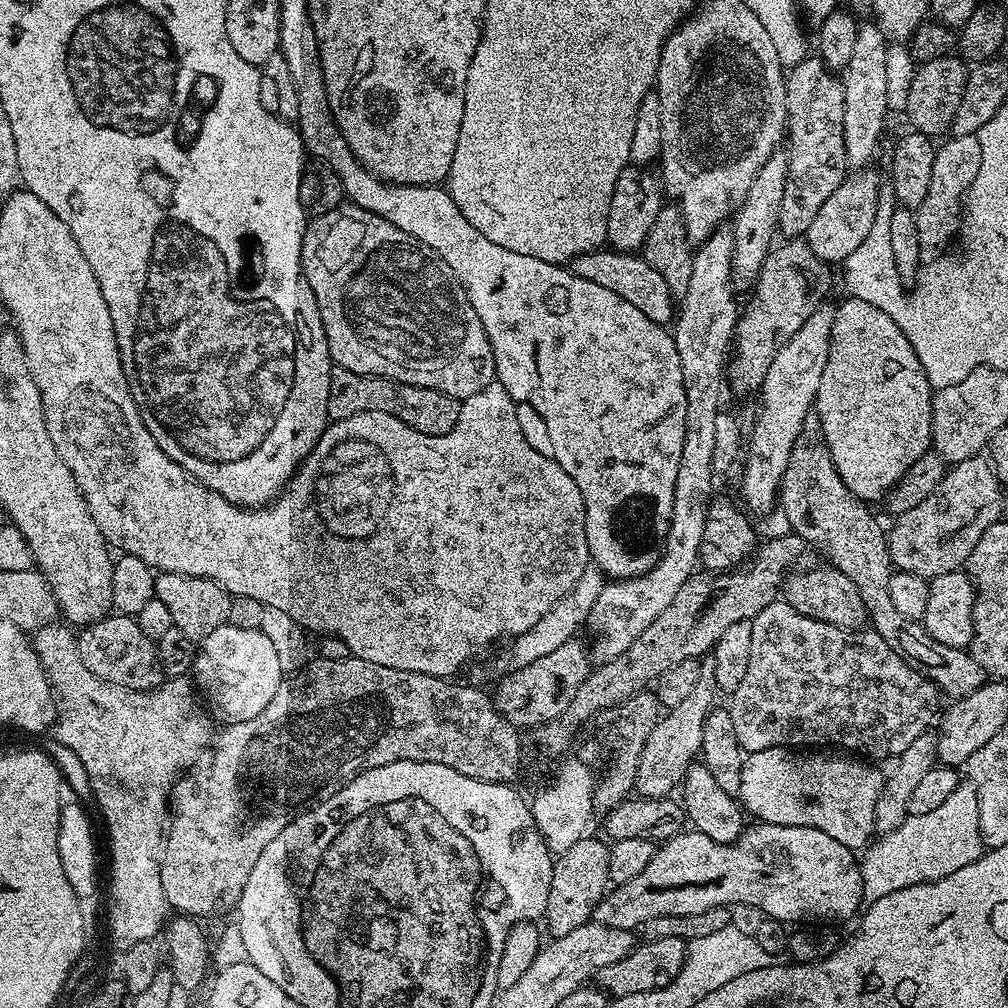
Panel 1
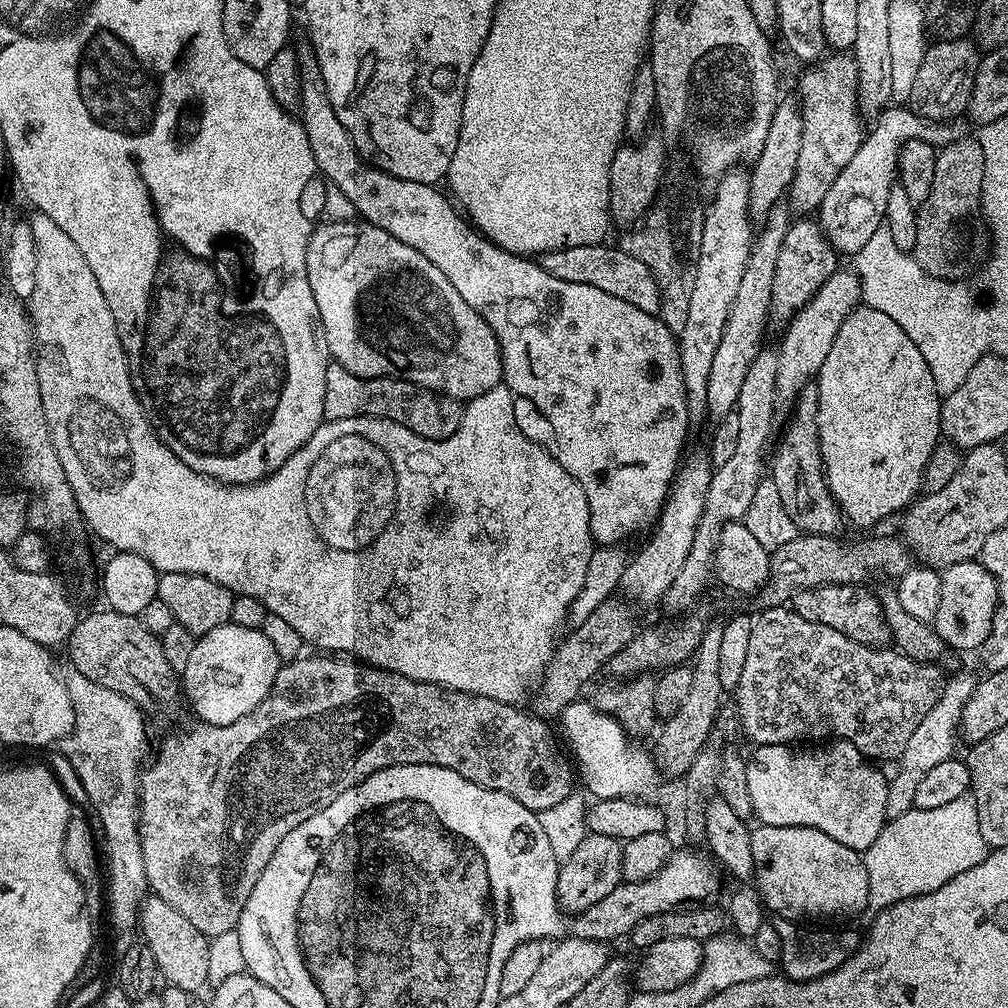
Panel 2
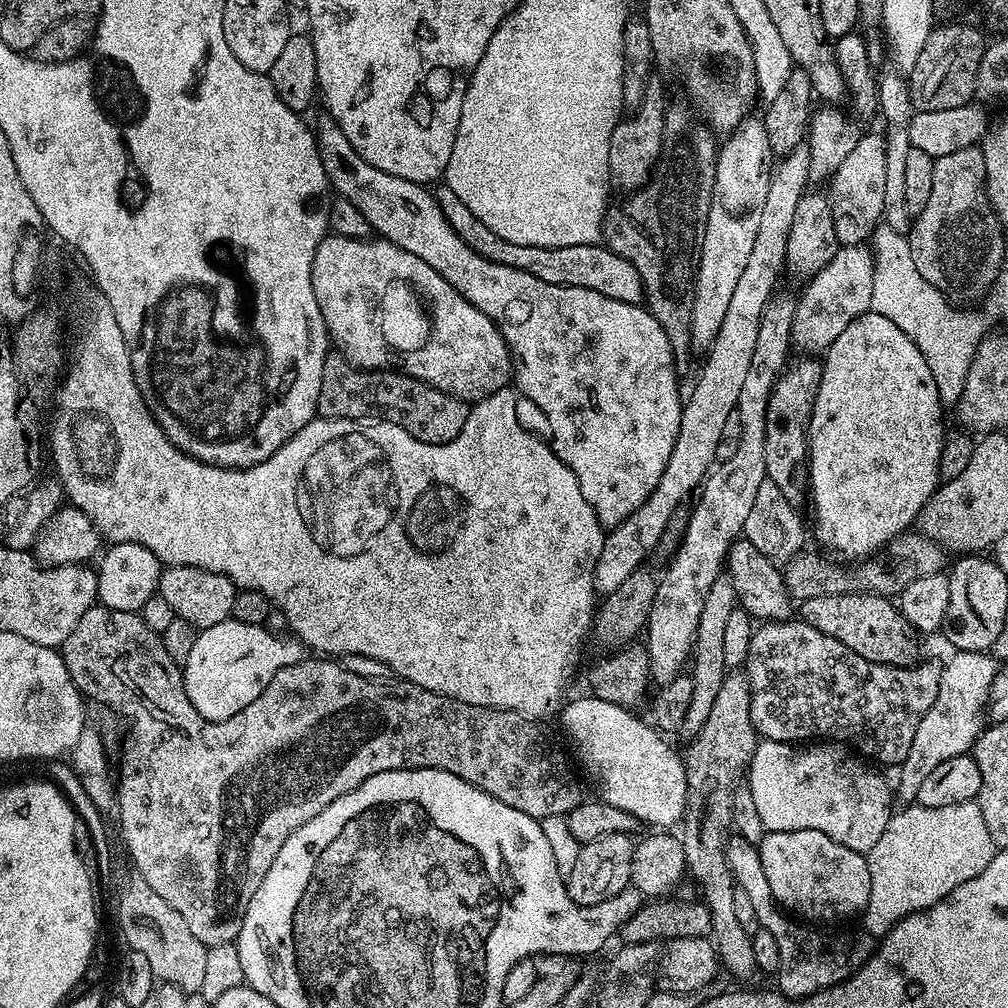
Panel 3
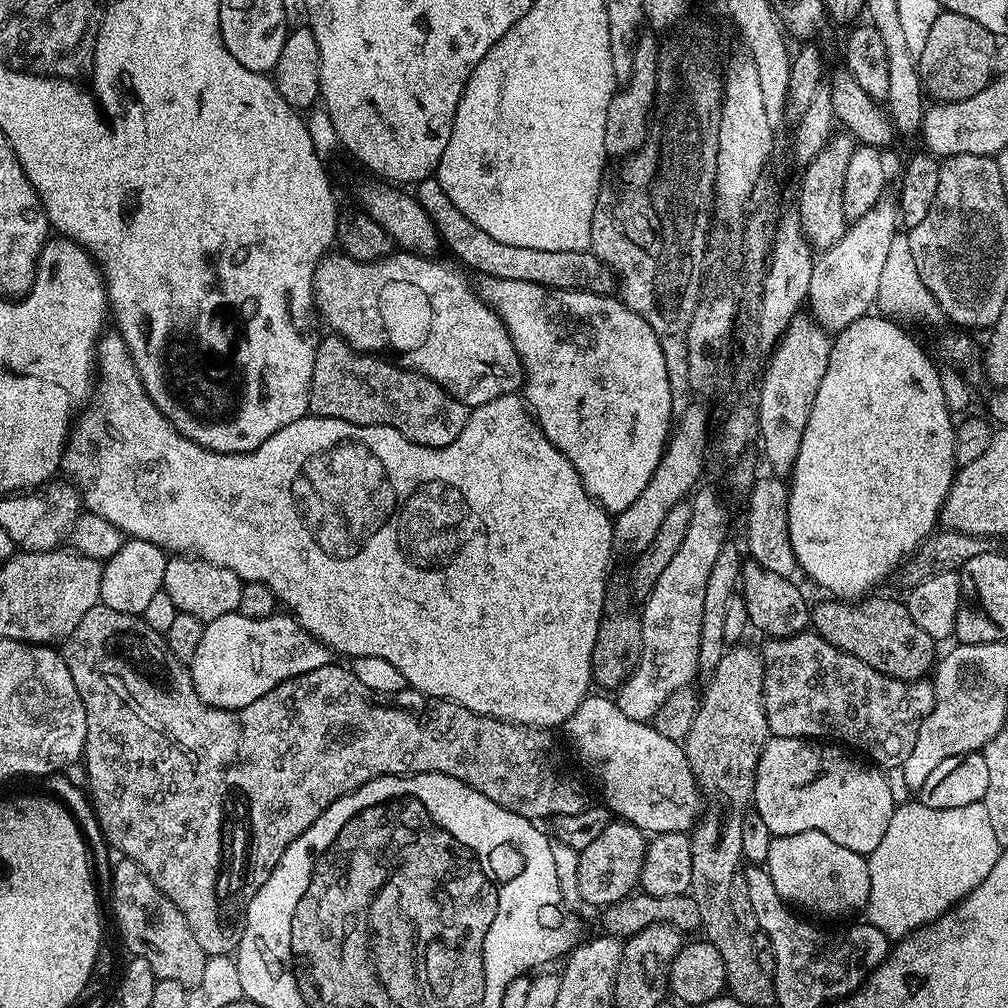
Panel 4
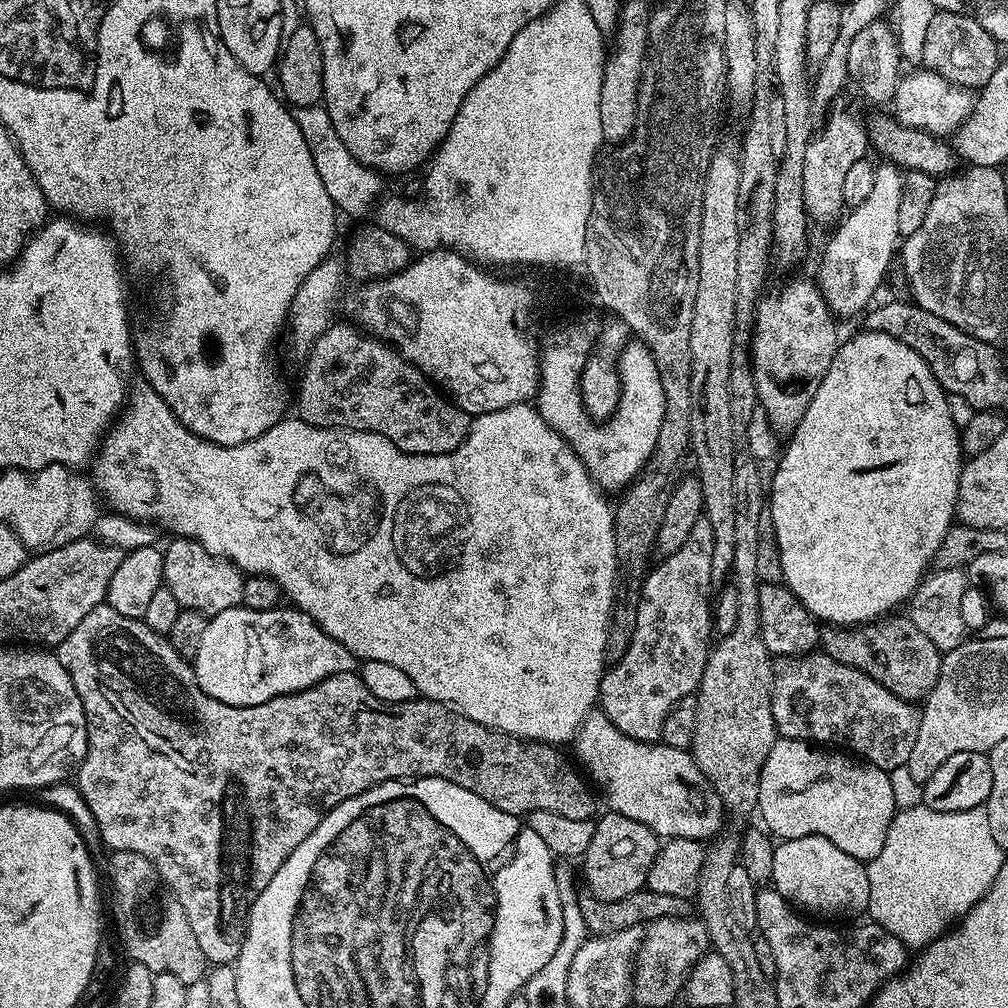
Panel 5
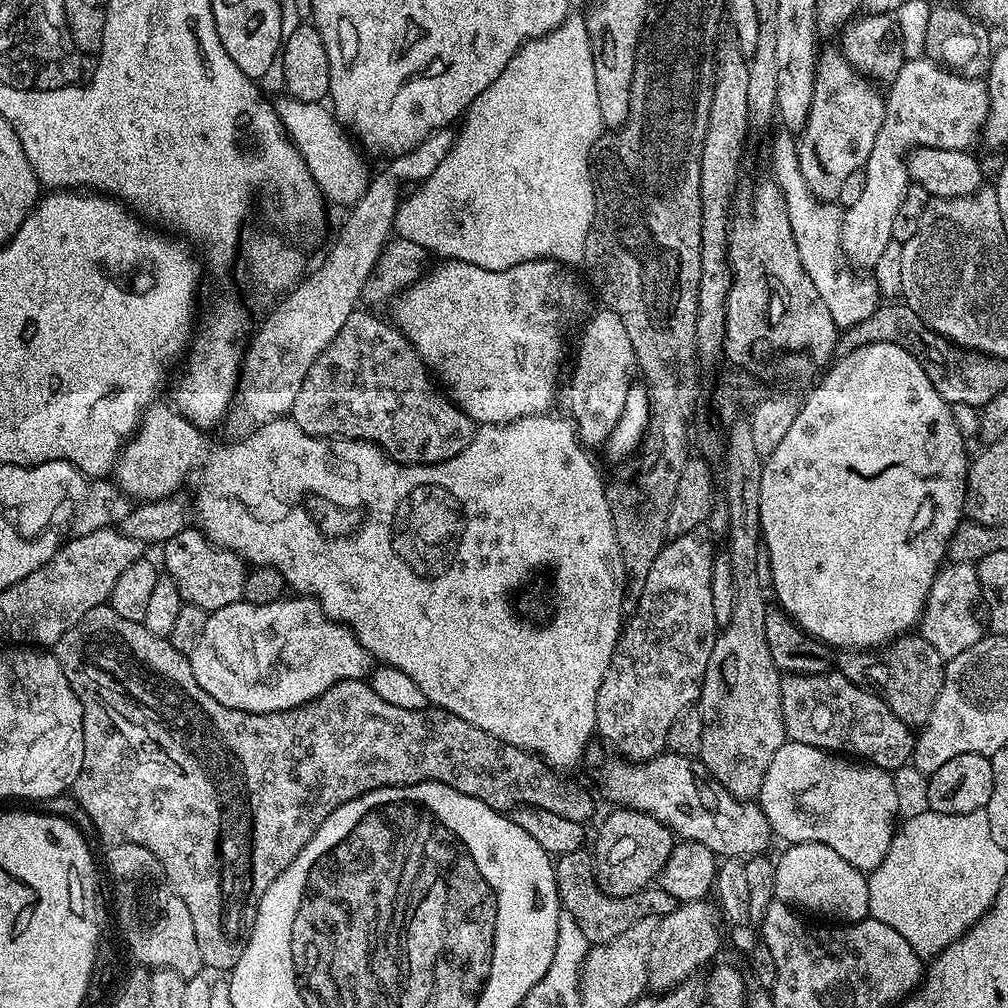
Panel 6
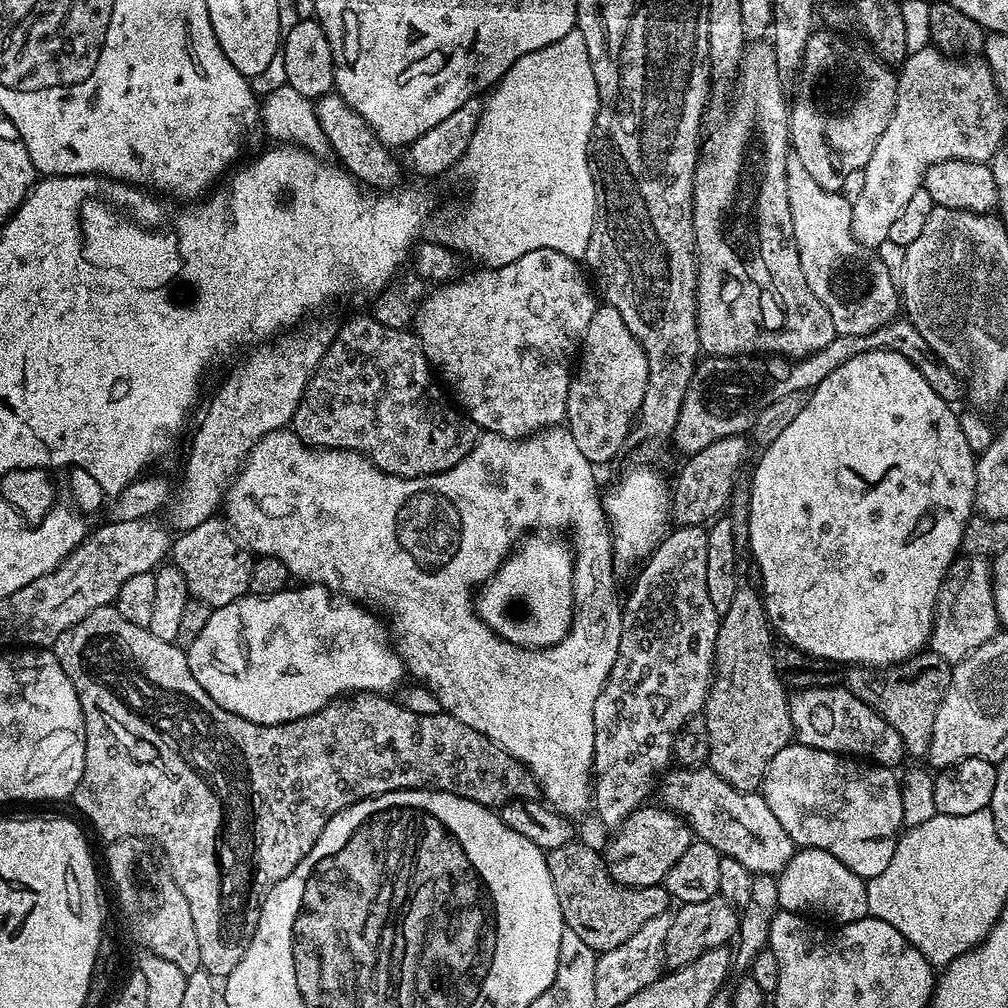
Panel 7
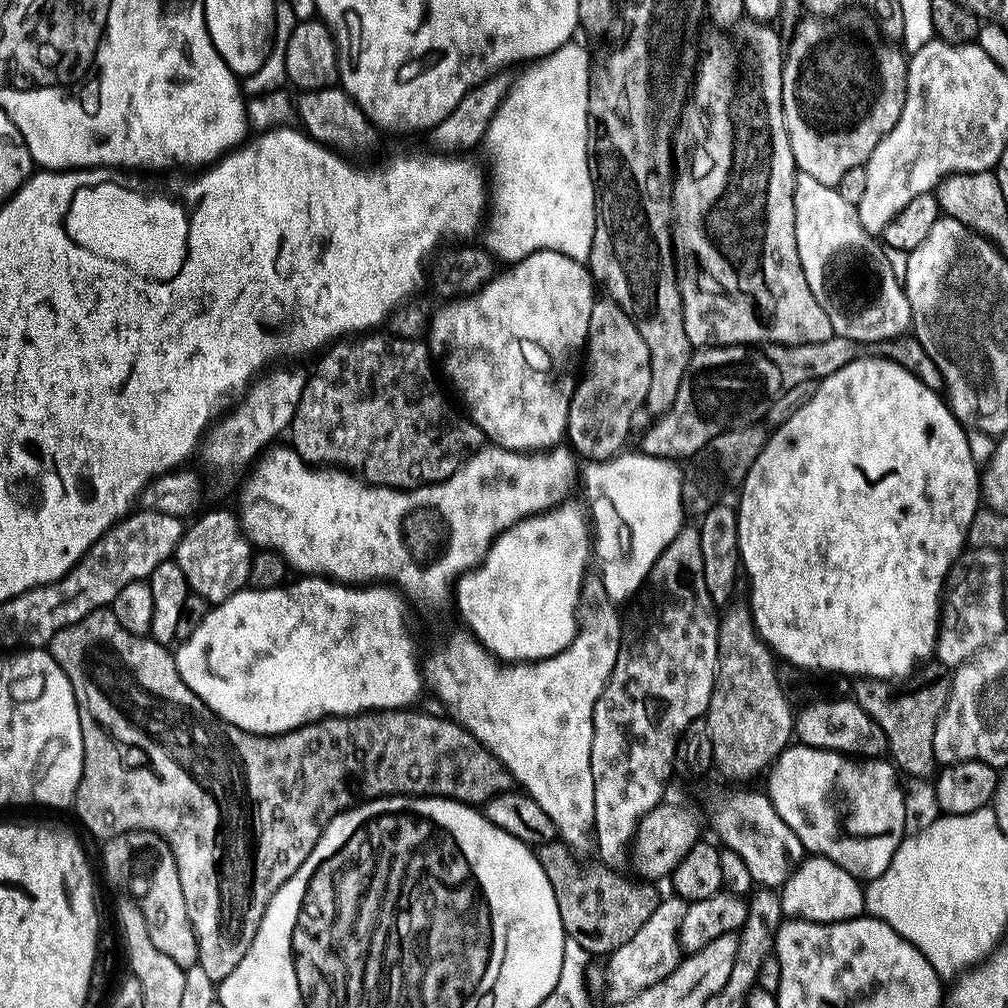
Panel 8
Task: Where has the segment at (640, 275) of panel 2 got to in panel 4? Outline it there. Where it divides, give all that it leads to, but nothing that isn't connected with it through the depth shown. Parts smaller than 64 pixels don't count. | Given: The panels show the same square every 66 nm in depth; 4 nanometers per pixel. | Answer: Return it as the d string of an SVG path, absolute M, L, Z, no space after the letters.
M434 178L419 180L414 186L414 195L434 222L443 247L448 247L465 264L465 269L473 268L480 276L534 282L554 289L574 289L604 295L611 295L615 289L614 272L590 250L533 250L530 247L506 246L502 242L494 242L486 230L478 230L478 226L474 226L474 222L470 222L470 218L466 218L466 214L462 214L462 210L458 210L450 198L446 198L442 186Z

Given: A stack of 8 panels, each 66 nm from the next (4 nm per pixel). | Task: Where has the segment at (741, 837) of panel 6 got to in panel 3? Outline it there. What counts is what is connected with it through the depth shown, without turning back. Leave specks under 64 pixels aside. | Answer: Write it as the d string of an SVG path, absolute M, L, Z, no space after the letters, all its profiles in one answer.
M599 694L587 695L569 699L558 717L565 734L576 743L576 752L600 791L599 799L632 814L644 826L668 830L671 824L679 825L688 802L681 753L676 753L647 719L639 720L635 711L614 706Z

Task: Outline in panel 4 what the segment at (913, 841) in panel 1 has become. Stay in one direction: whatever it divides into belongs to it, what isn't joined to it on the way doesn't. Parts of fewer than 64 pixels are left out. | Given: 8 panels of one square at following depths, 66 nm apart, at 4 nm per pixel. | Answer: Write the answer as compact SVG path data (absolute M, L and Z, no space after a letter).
M984 803L970 806L954 806L952 814L952 836L948 836L948 852L870 852L866 859L870 870L870 898L866 909L867 923L872 924L889 938L903 938L914 930L933 924L945 912L956 907L960 901L979 886L994 870L1002 846L994 838L990 826L990 814Z

